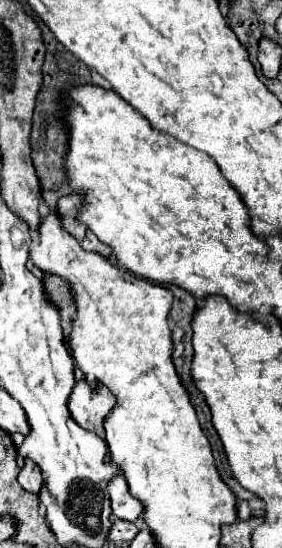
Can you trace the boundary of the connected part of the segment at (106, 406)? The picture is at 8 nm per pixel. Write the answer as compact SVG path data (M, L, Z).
M81 379L77 381L73 395L69 397L69 411L81 427L85 427L87 431L95 431L103 439L103 419L113 409L113 403L113 395L109 395L109 391L103 385L91 387L85 379Z

